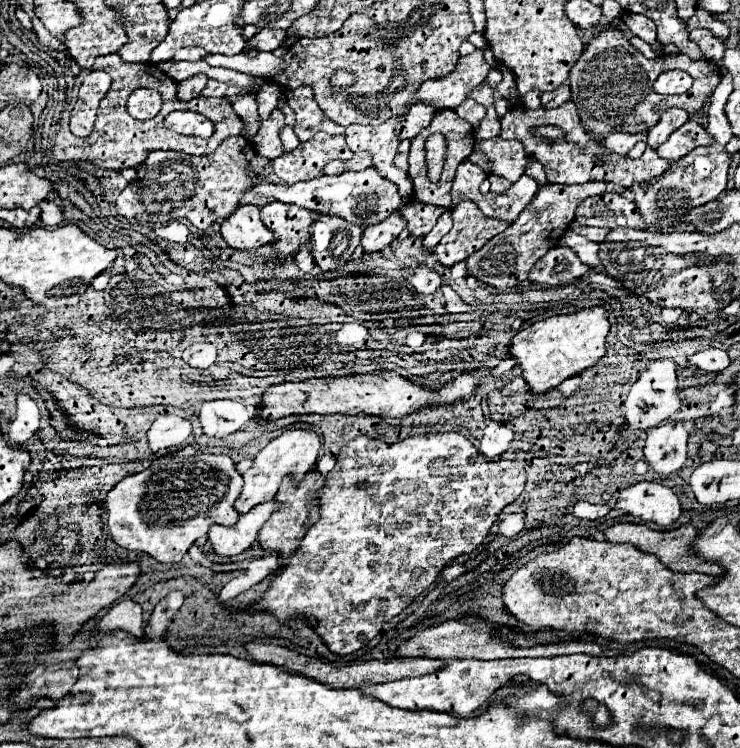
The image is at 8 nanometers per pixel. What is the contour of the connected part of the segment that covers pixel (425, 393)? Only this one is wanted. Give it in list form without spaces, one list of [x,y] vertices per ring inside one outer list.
[[[385,371],[383,375],[353,375],[353,377],[339,377],[323,383],[283,383],[283,385],[271,385],[259,403],[259,415],[255,417],[259,423],[275,421],[289,415],[305,415],[305,413],[319,413],[319,415],[333,415],[333,413],[345,413],[345,415],[379,415],[379,417],[405,417],[425,405],[447,405],[455,403],[459,399],[469,397],[479,387],[479,375],[481,371],[461,373],[459,379],[447,383],[445,387],[437,391],[429,391],[425,387],[419,387],[411,383],[409,379],[399,377],[395,371]]]

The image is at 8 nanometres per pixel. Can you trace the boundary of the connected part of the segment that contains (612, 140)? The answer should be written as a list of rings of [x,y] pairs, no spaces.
[[[611,133],[611,135],[605,137],[605,147],[611,149],[613,153],[627,155],[635,143],[645,141],[645,139],[647,139],[645,133],[639,133],[639,135],[631,135],[631,133]]]

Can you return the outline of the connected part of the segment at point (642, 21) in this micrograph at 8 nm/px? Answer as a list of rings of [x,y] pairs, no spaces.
[[[630,13],[624,20],[633,35],[641,37],[643,41],[647,41],[651,47],[655,47],[657,51],[663,49],[663,45],[657,41],[656,25],[647,17],[641,14]]]

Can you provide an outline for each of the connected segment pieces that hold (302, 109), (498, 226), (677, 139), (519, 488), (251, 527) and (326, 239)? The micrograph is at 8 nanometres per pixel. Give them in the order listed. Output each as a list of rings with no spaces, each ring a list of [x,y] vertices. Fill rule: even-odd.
[[[303,85],[297,89],[289,89],[285,93],[285,97],[287,97],[287,105],[297,115],[297,123],[293,129],[295,129],[295,135],[299,137],[299,141],[311,139],[317,131],[325,131],[331,135],[343,135],[345,133],[345,127],[329,121],[325,117],[325,113],[321,111],[321,107],[317,107],[311,87]]]
[[[461,201],[451,213],[453,229],[433,249],[445,267],[467,259],[467,255],[479,251],[479,247],[509,227],[509,223],[485,217],[475,203],[469,201]]]
[[[689,119],[685,125],[681,125],[659,149],[659,157],[667,159],[667,161],[677,161],[683,155],[687,155],[689,151],[693,151],[699,145],[711,145],[713,137],[705,131],[705,127],[701,127],[697,121]]]
[[[431,433],[425,437],[409,437],[409,439],[393,443],[393,445],[385,445],[379,439],[369,439],[365,435],[359,435],[359,437],[351,439],[347,445],[343,445],[343,449],[337,455],[335,469],[331,473],[327,473],[325,487],[321,487],[321,491],[317,493],[319,521],[307,531],[307,535],[301,541],[301,547],[293,553],[289,563],[275,575],[275,579],[271,581],[271,585],[263,593],[263,597],[259,601],[251,603],[249,611],[271,611],[279,621],[291,621],[291,619],[295,619],[295,615],[299,615],[311,623],[311,627],[317,631],[317,635],[323,639],[323,643],[329,647],[329,651],[333,651],[335,655],[351,655],[351,653],[363,649],[363,643],[369,643],[387,621],[391,621],[405,607],[409,607],[413,603],[413,599],[419,597],[439,577],[439,573],[447,565],[451,565],[459,555],[471,553],[481,543],[485,543],[491,525],[497,521],[497,515],[501,513],[503,507],[511,505],[523,493],[525,483],[527,483],[525,469],[515,467],[513,463],[509,463],[505,459],[503,461],[485,459],[481,453],[477,453],[477,449],[471,445],[471,441],[467,437],[463,437],[461,433],[437,433],[437,435]]]
[[[267,501],[263,505],[255,505],[249,513],[241,515],[233,527],[213,525],[207,535],[213,553],[223,557],[233,557],[249,549],[255,543],[261,525],[265,523],[265,519],[269,519],[273,511],[277,511],[277,507],[279,503]]]
[[[321,215],[311,225],[311,253],[321,271],[335,271],[351,261],[361,241],[361,229],[345,219]]]

